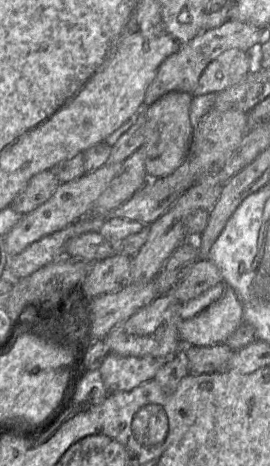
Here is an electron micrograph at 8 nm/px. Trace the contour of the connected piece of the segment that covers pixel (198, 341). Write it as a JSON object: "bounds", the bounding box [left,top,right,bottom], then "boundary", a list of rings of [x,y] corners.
{"bounds":[177,281,242,347],"boundary":[[[224,281],[181,303],[177,310],[177,329],[184,346],[205,347],[224,343],[242,323],[241,302],[234,289]]]}

